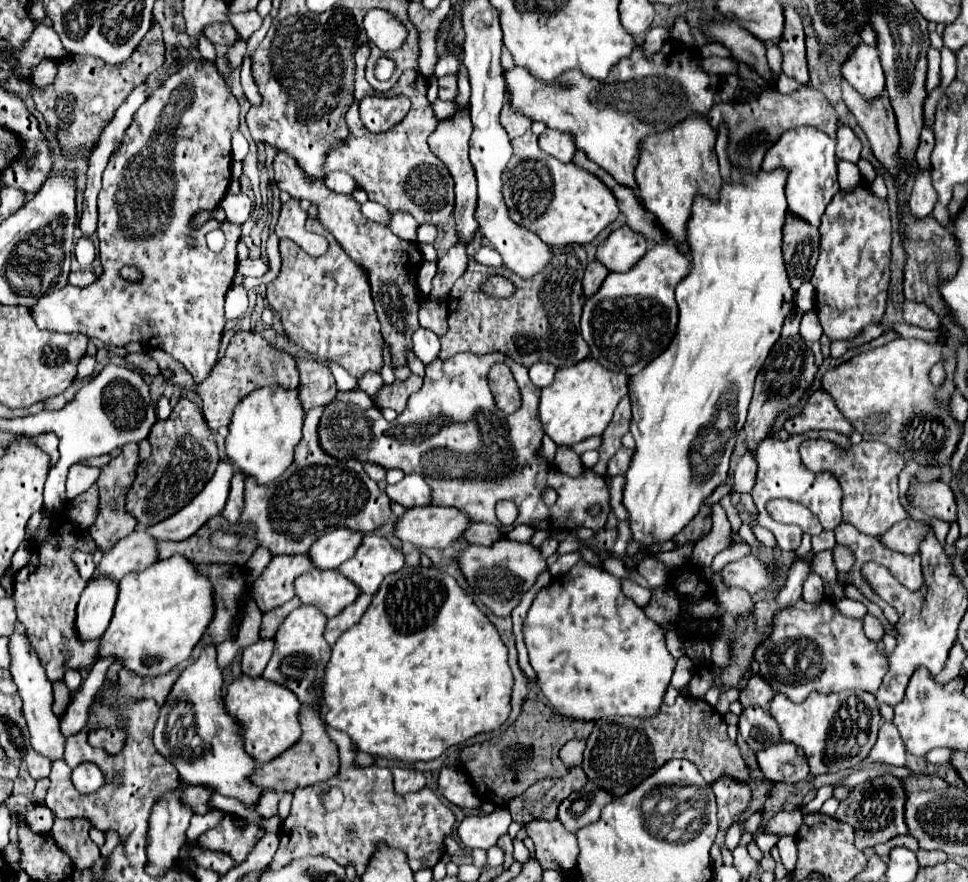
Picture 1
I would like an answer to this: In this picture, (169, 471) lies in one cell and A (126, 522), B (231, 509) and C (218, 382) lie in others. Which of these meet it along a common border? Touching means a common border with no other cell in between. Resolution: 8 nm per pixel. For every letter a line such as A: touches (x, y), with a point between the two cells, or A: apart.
A: touches (128, 493)
B: apart
C: touches (206, 421)

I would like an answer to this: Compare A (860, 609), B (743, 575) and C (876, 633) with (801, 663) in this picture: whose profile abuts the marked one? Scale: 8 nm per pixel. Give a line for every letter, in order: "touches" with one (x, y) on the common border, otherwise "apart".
A: touches (845, 614)
B: apart
C: touches (866, 633)

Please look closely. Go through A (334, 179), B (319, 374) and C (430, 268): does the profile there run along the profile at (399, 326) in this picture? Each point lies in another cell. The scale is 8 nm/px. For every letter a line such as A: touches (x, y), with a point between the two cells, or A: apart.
A: touches (333, 190)
B: apart
C: touches (416, 276)

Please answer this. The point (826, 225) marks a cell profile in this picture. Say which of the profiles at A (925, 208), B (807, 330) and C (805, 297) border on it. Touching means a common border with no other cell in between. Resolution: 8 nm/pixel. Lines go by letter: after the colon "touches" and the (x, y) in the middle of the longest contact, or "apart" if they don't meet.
A: apart
B: touches (819, 320)
C: touches (815, 292)

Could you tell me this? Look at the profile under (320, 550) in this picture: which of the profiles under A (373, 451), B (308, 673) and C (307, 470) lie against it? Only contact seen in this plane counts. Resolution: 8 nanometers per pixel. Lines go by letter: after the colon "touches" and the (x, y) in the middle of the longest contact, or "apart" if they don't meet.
A: apart
B: apart
C: touches (332, 531)

